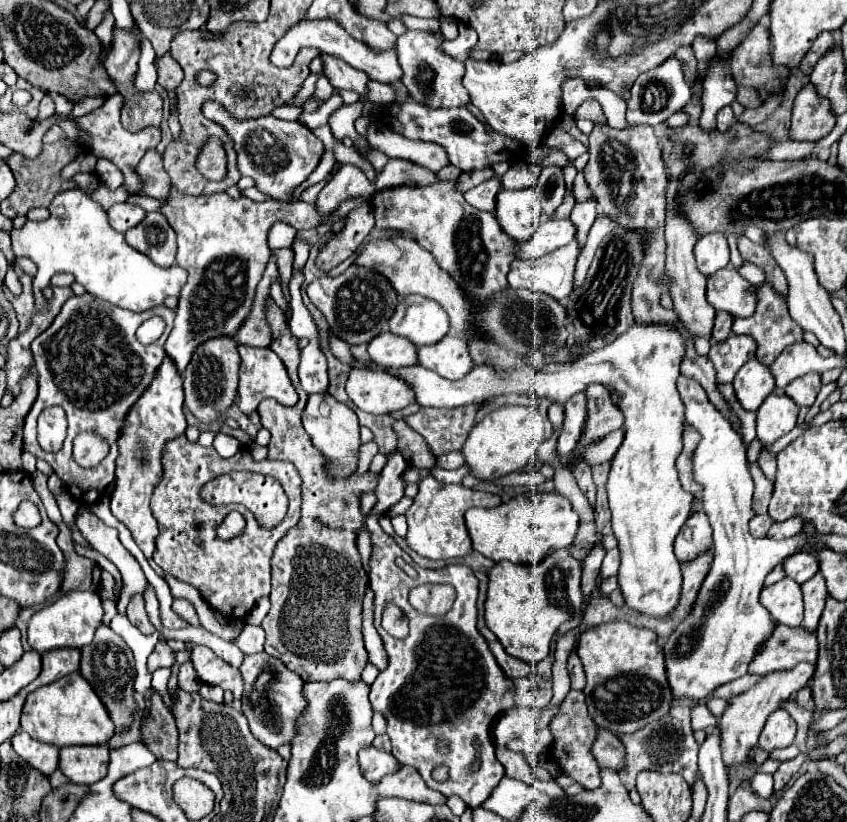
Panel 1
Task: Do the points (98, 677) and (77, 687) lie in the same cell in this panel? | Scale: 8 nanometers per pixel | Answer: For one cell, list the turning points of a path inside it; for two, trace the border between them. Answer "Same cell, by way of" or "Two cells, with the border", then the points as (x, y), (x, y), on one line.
Two cells, with the border (79, 672), (81, 677), (84, 677), (96, 691), (97, 697), (104, 703), (105, 709), (108, 709), (115, 724), (116, 733)

